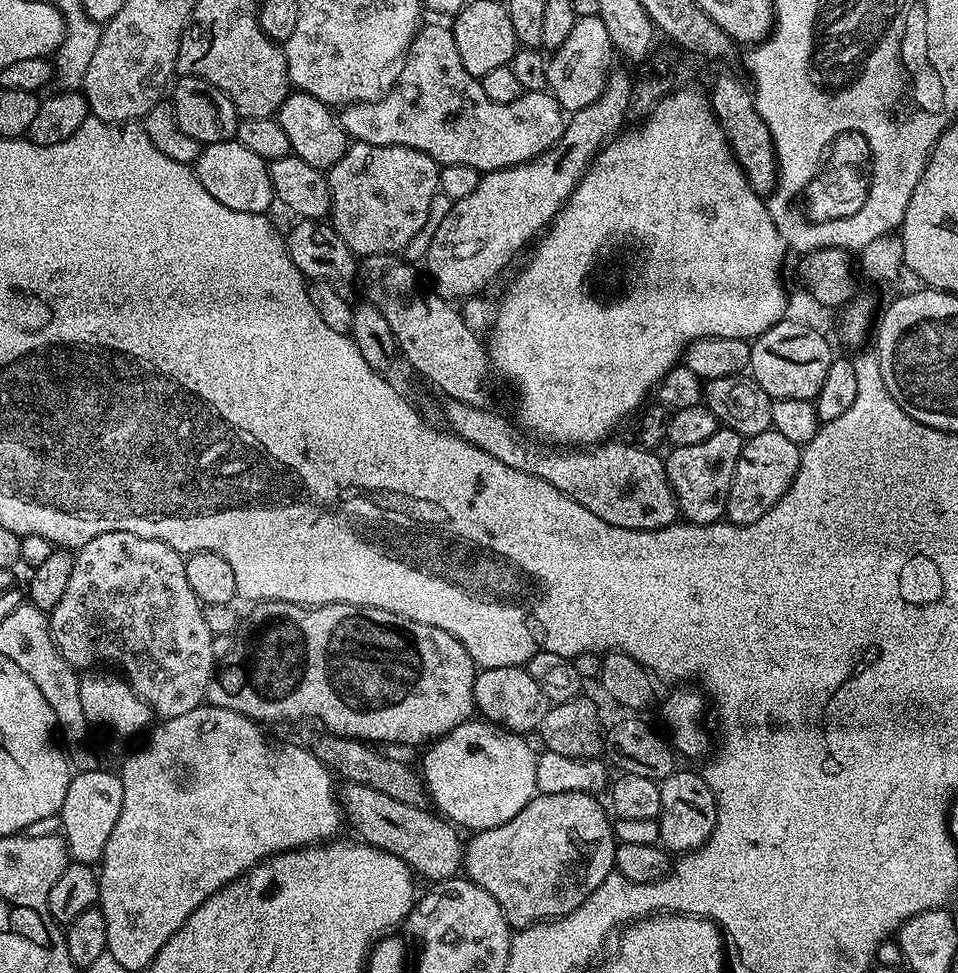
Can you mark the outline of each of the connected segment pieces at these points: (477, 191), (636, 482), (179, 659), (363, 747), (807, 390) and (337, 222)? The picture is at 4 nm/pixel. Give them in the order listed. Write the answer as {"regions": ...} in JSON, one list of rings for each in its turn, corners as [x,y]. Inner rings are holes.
{"regions":[[[[619,70],[609,72],[608,81],[600,97],[590,102],[590,106],[567,117],[564,132],[553,148],[535,156],[527,164],[515,164],[509,168],[483,173],[478,186],[474,186],[473,193],[451,205],[452,209],[441,218],[440,225],[431,229],[432,241],[428,244],[427,279],[443,300],[463,302],[483,293],[483,288],[519,254],[520,247],[527,240],[535,241],[549,227],[556,213],[568,203],[570,194],[575,190],[578,181],[584,177],[585,170],[595,160],[600,149],[625,127],[633,81],[631,75],[628,77]]],[[[445,399],[443,403],[444,416],[448,419],[449,424],[447,424],[447,427],[455,435],[474,446],[478,446],[478,450],[498,458],[498,462],[506,462],[506,466],[510,466],[514,470],[550,482],[550,486],[562,490],[570,498],[574,498],[574,502],[586,506],[586,510],[590,510],[590,514],[594,514],[594,518],[602,518],[602,522],[606,522],[610,526],[629,528],[630,530],[646,530],[647,532],[677,523],[676,496],[668,481],[668,475],[664,469],[664,460],[661,457],[656,457],[655,451],[637,448],[631,442],[623,442],[624,444],[601,442],[595,446],[553,446],[547,442],[531,438],[514,424],[513,426],[507,424],[498,413],[488,412],[487,407],[475,408],[473,404],[450,399]]],[[[107,532],[98,534],[98,538],[90,538],[90,542],[86,542],[78,549],[75,557],[74,571],[70,573],[66,594],[62,594],[62,602],[58,602],[58,606],[54,606],[54,610],[48,616],[53,641],[65,662],[76,670],[96,670],[99,669],[96,668],[99,664],[109,664],[112,667],[109,669],[115,670],[123,679],[127,680],[138,699],[149,704],[153,713],[161,721],[178,718],[178,714],[190,714],[190,710],[201,707],[208,694],[208,684],[214,679],[214,669],[217,667],[218,661],[214,654],[214,635],[203,617],[203,605],[194,594],[194,590],[190,590],[190,582],[186,579],[185,557],[181,553],[175,552],[170,546],[166,546],[166,542],[158,542],[154,538],[142,538],[138,534],[126,534],[125,532]]],[[[305,719],[295,728],[297,728],[295,739],[300,747],[314,754],[337,777],[344,777],[341,779],[347,783],[366,784],[408,806],[415,806],[419,809],[431,807],[431,796],[428,795],[427,785],[423,777],[417,771],[416,773],[413,771],[414,768],[411,765],[386,758],[379,752],[379,749],[369,746],[365,741],[360,741],[355,737],[339,736],[329,731],[319,719]]],[[[779,320],[770,326],[770,330],[751,341],[750,374],[773,400],[802,398],[815,401],[834,359],[828,340],[827,335],[802,326],[801,323]]],[[[349,143],[346,154],[342,154],[342,158],[338,158],[338,162],[334,162],[334,166],[326,172],[332,203],[330,213],[332,227],[357,257],[403,253],[403,248],[424,227],[425,229],[429,227],[428,215],[431,214],[432,203],[440,192],[440,169],[441,165],[422,150],[414,150],[406,146]]]]}

